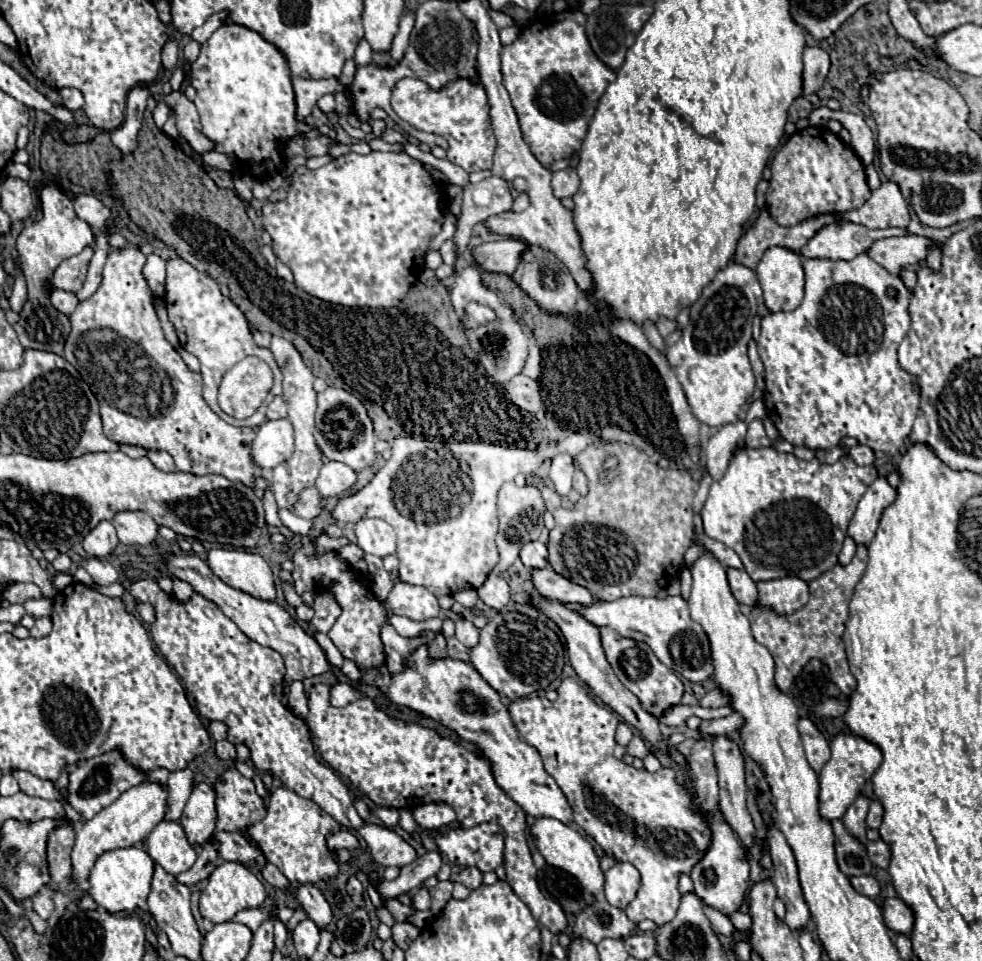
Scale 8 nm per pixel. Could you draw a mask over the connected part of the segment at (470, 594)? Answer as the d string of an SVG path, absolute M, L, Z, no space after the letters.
M460 590L460 592L454 594L454 600L460 602L460 604L464 604L466 608L472 608L478 602L478 594L474 590Z

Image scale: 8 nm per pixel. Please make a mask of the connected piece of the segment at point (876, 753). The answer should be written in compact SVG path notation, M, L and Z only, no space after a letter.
M838 734L830 742L830 750L832 750L832 756L820 770L820 796L818 796L820 816L828 822L838 820L846 814L848 806L856 800L862 786L872 778L872 774L876 772L876 768L882 762L880 750L874 744L870 744L868 740L858 738L854 734Z

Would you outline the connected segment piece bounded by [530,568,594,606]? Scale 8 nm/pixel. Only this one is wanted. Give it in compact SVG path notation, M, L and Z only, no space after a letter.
M552 568L532 570L530 582L532 582L532 586L538 594L542 594L544 598L550 598L550 600L578 602L578 604L584 604L584 606L592 604L592 600L594 600L594 596L590 594L588 588L570 582L568 578L556 574Z

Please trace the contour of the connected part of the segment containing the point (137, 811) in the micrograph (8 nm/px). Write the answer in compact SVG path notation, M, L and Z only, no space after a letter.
M136 786L124 792L116 802L112 802L112 806L100 810L92 820L86 820L76 834L76 844L72 850L74 880L76 882L86 880L96 858L102 852L116 848L130 848L142 842L152 832L152 828L158 822L162 822L166 812L166 796L168 792L164 786Z

